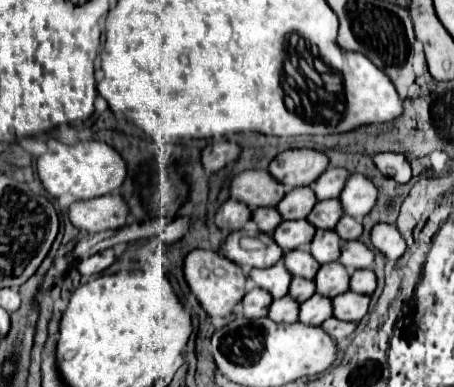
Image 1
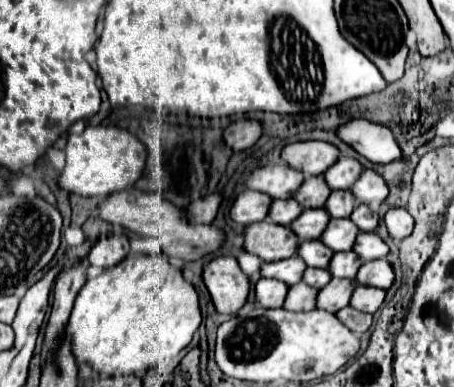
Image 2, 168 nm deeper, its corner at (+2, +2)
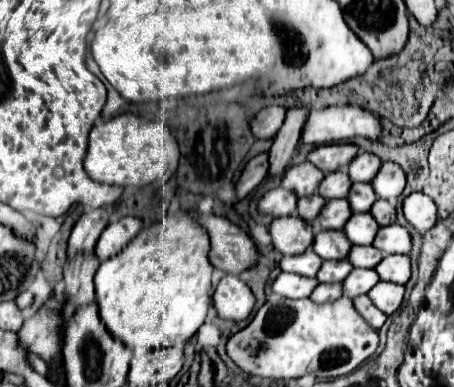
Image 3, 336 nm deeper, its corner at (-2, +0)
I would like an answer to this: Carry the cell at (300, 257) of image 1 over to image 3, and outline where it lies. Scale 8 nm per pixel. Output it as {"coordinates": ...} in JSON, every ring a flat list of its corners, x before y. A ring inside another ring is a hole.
{"coordinates":[[320,230,314,236,312,248,322,260,346,260,352,244,348,242,348,238,344,238,342,230]]}

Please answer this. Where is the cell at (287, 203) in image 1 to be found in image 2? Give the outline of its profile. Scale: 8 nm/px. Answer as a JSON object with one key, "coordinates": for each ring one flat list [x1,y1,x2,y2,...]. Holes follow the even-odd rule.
{"coordinates":[[312,176,306,178,304,184,300,186,300,190,296,192,296,200,304,206,304,208,322,208,324,200,328,200,330,196,330,188,324,180,324,176]]}

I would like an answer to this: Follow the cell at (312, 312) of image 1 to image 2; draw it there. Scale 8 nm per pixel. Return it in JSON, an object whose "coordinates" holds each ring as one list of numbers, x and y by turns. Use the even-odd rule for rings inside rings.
{"coordinates":[[332,278,320,292,318,292,318,308,328,312,338,312,340,308,350,304,352,288,356,288,356,280,336,280]]}

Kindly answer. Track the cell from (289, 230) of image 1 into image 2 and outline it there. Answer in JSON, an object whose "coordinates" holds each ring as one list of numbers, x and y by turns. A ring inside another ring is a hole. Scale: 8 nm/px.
{"coordinates":[[310,208,304,210,290,226,292,230,300,236,300,242,304,240,316,240,322,236,324,228,328,226,328,212,324,212,324,208]]}

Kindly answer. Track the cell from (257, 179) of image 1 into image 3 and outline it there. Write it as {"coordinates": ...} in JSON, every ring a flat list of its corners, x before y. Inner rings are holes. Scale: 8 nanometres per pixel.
{"coordinates":[[302,162,296,166,290,166,284,172,282,184,286,190,294,192,298,198,302,196,312,196,316,192,316,186,320,184,320,178,324,178,324,174,320,170,316,170,310,162]]}

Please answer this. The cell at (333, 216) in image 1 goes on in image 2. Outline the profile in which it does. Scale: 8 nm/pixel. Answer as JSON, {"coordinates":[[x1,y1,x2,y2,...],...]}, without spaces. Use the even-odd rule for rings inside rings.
{"coordinates":[[334,190,326,202,326,210,332,218,350,218,354,208,358,206,358,200,352,198,350,190]]}

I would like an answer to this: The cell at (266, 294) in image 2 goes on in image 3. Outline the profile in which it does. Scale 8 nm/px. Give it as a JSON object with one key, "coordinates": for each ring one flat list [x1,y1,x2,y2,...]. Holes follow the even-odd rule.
{"coordinates":[[278,274,272,282,272,292,282,298,308,298,310,290,316,288,316,278,300,278,298,274]]}

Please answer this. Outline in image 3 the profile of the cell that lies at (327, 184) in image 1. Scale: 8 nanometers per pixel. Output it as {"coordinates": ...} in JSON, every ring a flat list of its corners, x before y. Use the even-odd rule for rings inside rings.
{"coordinates":[[360,152,350,164,348,164,348,176,352,182,370,182,378,168,380,168,380,160,374,154,368,152]]}

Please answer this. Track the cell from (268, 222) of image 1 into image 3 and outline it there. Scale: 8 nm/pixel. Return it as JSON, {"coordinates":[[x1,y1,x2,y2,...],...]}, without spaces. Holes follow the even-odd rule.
{"coordinates":[[312,194,308,198,300,198,298,200,296,212,298,212,300,218,304,218,304,222,314,225,316,223,316,216,320,214,322,206,324,206,324,198,320,198,318,194]]}

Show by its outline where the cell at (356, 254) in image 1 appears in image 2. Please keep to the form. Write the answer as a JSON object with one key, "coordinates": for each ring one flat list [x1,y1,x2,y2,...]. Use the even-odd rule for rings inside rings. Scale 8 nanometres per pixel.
{"coordinates":[[360,232,356,238,356,244,354,244,354,252,358,252,360,258,364,262,368,262,368,260,388,256,390,248,376,232]]}

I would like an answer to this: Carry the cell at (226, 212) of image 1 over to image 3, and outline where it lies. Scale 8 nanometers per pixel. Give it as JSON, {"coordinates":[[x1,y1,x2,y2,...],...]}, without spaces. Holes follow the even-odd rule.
{"coordinates":[[274,188,268,190,260,200,258,200,258,212,262,216,272,216,272,218,280,218,280,216,292,216,296,214,296,196,284,188]]}

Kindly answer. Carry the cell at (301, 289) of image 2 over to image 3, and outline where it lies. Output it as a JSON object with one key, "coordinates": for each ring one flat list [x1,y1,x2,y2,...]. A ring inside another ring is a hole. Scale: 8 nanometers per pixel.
{"coordinates":[[318,284,312,294,310,294,310,300,316,302,316,304,324,304,324,302,334,302,338,300,342,294,340,294,340,284]]}

